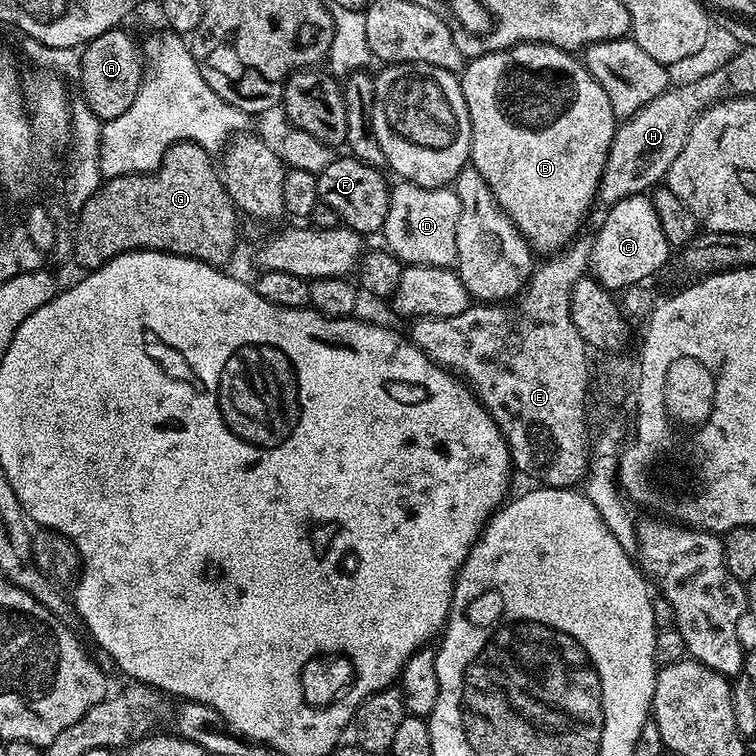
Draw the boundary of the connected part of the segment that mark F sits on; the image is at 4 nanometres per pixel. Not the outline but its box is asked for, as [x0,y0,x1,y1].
[316,154,390,234]

